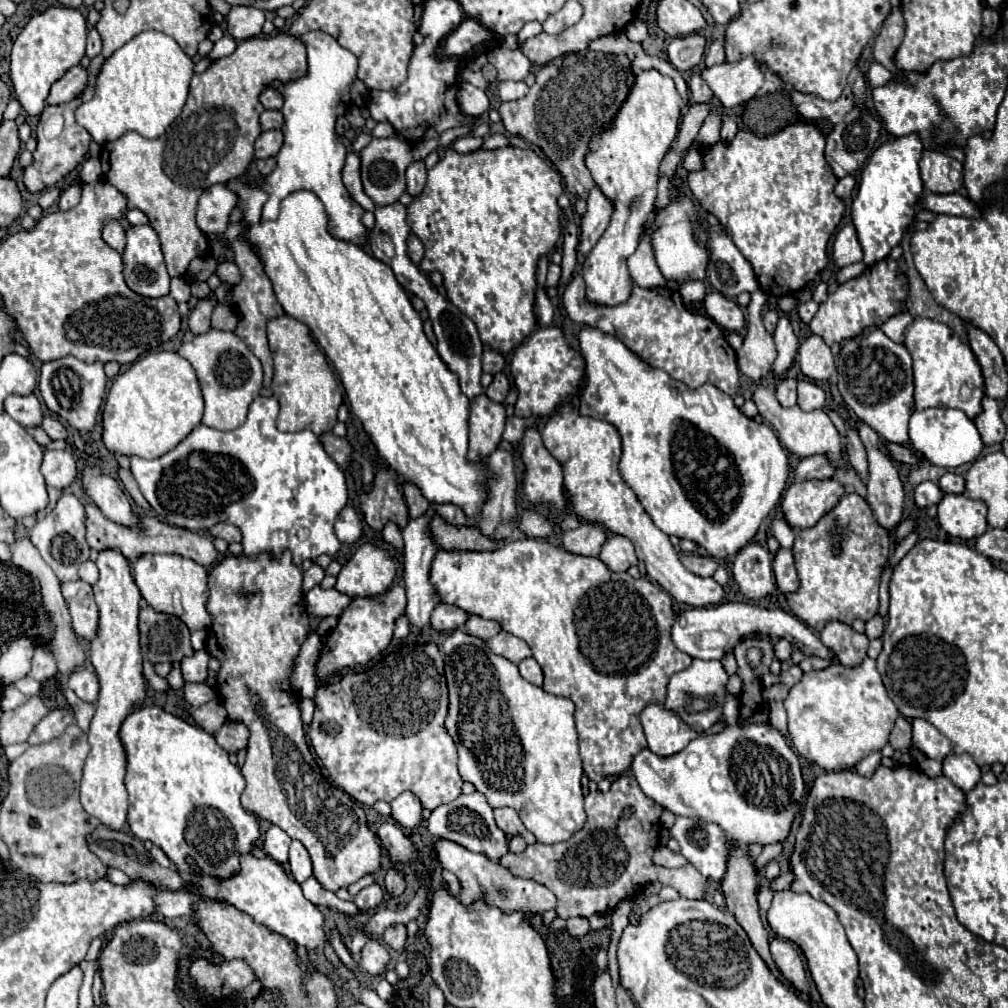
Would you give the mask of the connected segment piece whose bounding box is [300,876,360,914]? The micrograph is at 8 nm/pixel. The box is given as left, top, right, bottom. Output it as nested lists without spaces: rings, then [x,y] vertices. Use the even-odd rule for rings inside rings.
[[[310,876],[308,880],[304,880],[302,884],[302,892],[304,896],[316,904],[316,906],[328,906],[328,908],[336,908],[340,912],[346,912],[346,914],[360,914],[360,910],[356,910],[356,904],[354,902],[342,902],[334,892],[328,892],[324,890],[314,876]]]

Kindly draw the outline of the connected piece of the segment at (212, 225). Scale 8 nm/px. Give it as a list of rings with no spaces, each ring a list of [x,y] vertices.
[[[214,184],[202,192],[196,208],[196,224],[206,234],[216,234],[222,238],[228,216],[236,206],[236,194],[226,188],[226,184]]]

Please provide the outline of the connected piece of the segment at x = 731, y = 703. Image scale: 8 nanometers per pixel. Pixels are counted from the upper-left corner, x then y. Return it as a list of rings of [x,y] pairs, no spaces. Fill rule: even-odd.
[[[726,696],[722,716],[720,716],[718,722],[732,726],[732,724],[736,724],[736,720],[738,720],[738,700],[736,700],[736,696]]]

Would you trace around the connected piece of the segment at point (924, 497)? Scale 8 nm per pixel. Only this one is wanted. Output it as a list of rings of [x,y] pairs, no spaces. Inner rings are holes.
[[[922,482],[914,490],[914,502],[918,508],[930,508],[942,500],[944,492],[936,482]]]

